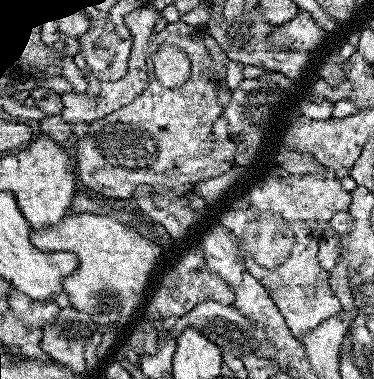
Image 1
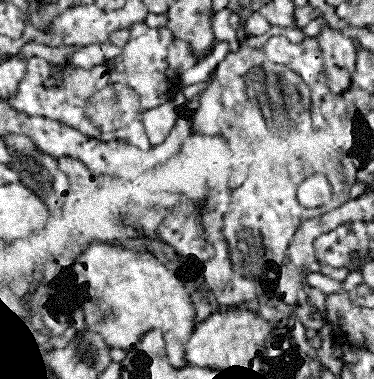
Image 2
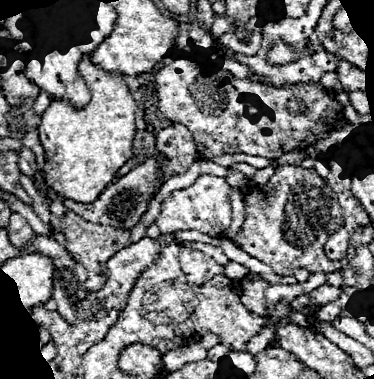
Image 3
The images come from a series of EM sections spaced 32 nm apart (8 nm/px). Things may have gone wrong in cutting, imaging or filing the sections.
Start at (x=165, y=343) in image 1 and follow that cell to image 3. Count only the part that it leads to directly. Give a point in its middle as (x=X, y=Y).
(x=3, y=252)

